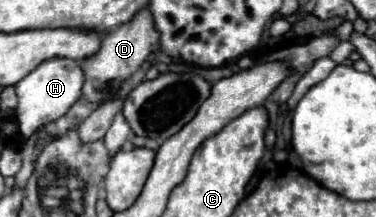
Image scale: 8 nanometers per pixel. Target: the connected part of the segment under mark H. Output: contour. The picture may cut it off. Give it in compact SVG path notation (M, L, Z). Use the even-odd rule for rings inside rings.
M52 58L42 62L34 72L30 72L26 78L22 78L16 84L18 94L18 106L16 106L16 120L18 120L18 132L22 140L28 140L38 128L42 128L48 122L58 120L68 112L68 108L80 98L84 84L84 72L76 60L68 58Z

